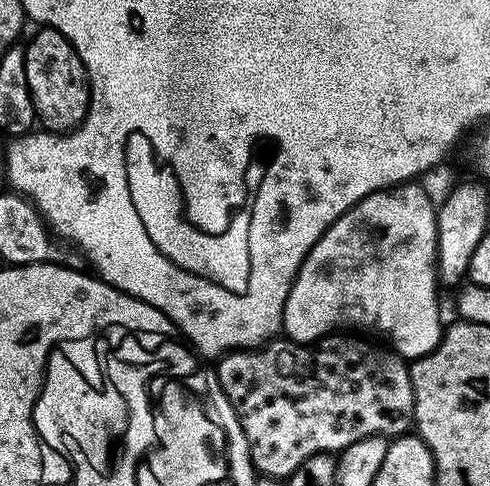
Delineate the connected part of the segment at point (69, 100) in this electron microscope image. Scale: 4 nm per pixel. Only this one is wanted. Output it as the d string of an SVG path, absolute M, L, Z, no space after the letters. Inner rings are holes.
M47 27L37 28L37 33L29 39L28 45L23 46L24 58L26 59L26 83L30 87L30 95L34 103L37 122L45 125L47 132L52 135L69 132L84 122L88 113L88 73L80 56L74 51L72 44L56 29Z

